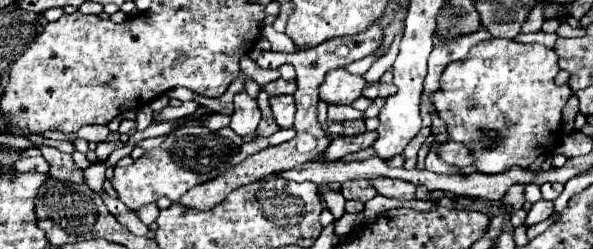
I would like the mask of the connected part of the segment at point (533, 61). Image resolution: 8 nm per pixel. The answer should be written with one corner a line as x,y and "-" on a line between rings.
488,39
470,49
468,57
450,63
440,79
440,91
436,91
434,107
440,119
446,121
448,135
452,141
464,143
472,155
476,155
476,169
480,173
504,173
512,165
530,167
538,157
552,153
560,137
560,111
572,95
570,87
556,87
554,77
558,75
558,55
554,49
532,43
524,45
508,39

